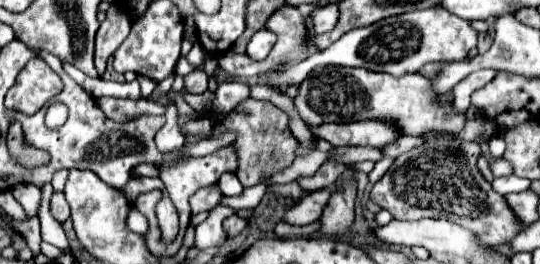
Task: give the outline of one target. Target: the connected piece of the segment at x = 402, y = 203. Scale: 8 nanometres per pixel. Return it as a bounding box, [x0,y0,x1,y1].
[370,131,522,245]

